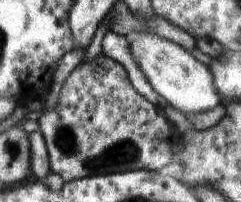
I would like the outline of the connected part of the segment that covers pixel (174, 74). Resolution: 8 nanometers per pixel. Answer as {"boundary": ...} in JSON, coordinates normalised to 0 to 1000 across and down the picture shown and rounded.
{"boundary":[[[606,153],[535,203],[531,233],[593,381],[614,391],[631,441],[722,540],[772,569],[813,569],[813,559],[855,559],[913,520],[913,470],[880,401],[880,361],[863,327],[830,312],[797,262],[739,218]]]}

